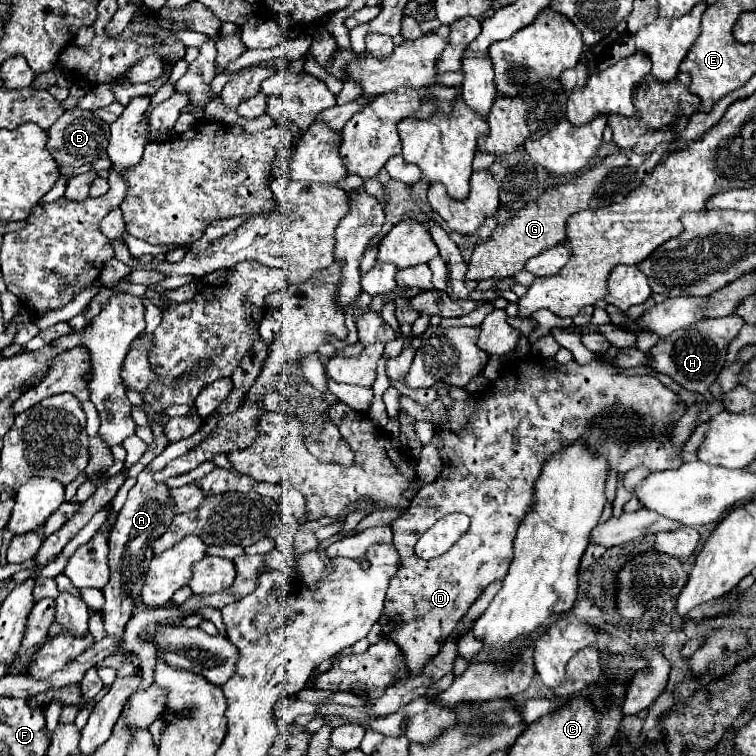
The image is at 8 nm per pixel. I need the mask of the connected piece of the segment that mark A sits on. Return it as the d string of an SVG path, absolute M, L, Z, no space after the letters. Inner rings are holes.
M215 412L201 428L197 434L189 436L187 440L179 440L175 444L169 444L155 460L149 462L149 466L137 476L137 484L129 490L127 502L119 512L119 518L115 522L115 526L111 528L109 534L109 568L111 568L111 580L107 582L107 586L103 588L105 594L105 606L103 606L103 614L105 614L105 630L107 634L123 634L125 624L129 622L129 618L133 616L133 608L141 596L141 588L145 586L145 572L149 570L149 560L153 558L153 552L149 550L149 546L161 536L165 534L165 528L169 528L169 524L173 522L173 500L169 496L169 486L167 484L155 484L153 474L161 468L165 468L171 460L175 460L177 456L193 450L219 422L221 414Z

